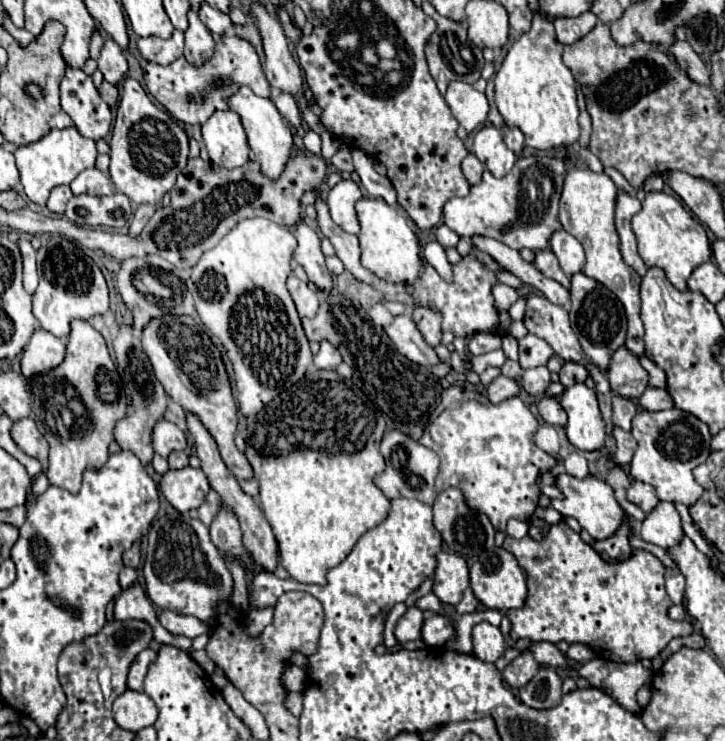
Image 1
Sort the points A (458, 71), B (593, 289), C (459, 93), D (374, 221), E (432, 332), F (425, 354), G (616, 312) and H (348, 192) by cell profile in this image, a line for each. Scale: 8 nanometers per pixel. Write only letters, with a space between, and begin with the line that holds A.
A
B G
C
D
E
F
H

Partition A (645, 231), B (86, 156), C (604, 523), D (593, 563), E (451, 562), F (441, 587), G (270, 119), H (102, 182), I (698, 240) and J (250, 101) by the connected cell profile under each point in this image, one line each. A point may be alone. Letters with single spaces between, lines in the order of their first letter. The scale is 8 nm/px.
A I
B
C
D
E F
G J
H

